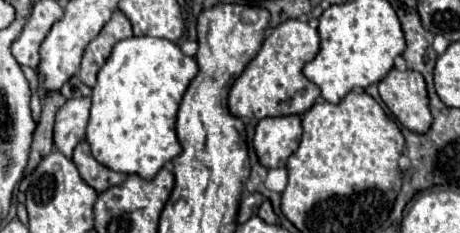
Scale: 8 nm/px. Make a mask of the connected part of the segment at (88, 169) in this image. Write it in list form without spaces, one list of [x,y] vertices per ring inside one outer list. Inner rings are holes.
[[[85,139],[75,147],[73,163],[77,165],[83,181],[87,185],[91,185],[97,193],[103,193],[103,191],[107,191],[107,187],[119,185],[127,179],[125,173],[115,173],[115,171],[103,167],[101,163],[97,163],[95,157],[91,155],[91,151],[89,151],[89,143]]]

